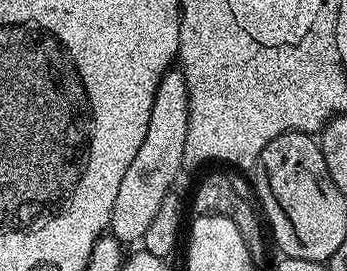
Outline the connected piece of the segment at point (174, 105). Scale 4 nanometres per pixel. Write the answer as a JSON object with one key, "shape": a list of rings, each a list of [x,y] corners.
{"shape":[[[169,69],[158,85],[158,93],[154,93],[154,109],[150,109],[150,125],[146,125],[146,137],[142,140],[134,161],[130,161],[130,169],[122,176],[118,194],[114,200],[114,209],[110,213],[108,227],[110,233],[122,245],[128,243],[139,244],[144,238],[146,229],[154,222],[154,217],[166,201],[166,197],[173,194],[176,178],[180,175],[180,166],[185,166],[184,150],[186,149],[186,133],[188,132],[188,90],[186,77],[179,69]]]}

